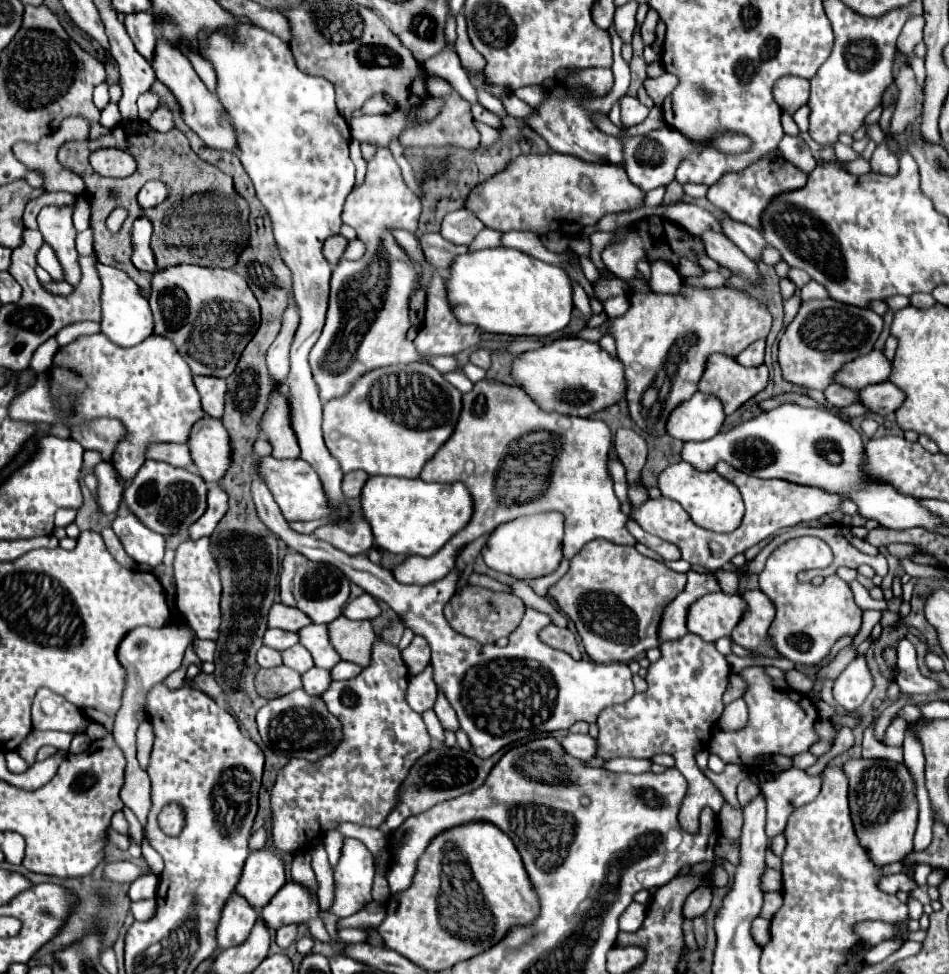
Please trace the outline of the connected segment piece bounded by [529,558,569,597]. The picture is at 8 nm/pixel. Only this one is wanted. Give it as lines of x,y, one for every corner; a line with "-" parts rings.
562,559
558,569
547,576
536,578
530,581
529,585
535,591
536,594
547,597
548,590
552,584
557,583
561,577
563,577
569,569
569,561

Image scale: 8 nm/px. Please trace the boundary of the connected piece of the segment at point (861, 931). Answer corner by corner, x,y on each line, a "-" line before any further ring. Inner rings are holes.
864,921
854,925
854,933
864,941
864,943
880,943
884,939
892,937
892,925
880,923
880,921

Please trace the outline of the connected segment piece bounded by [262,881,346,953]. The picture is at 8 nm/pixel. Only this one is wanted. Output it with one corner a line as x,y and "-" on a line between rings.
288,881
272,897
272,903
268,903
268,907
262,909
262,919
266,921
266,925
270,929
278,929
278,927
290,925
290,923
306,923
314,939
328,943
336,953
344,953
344,949
346,949
344,941
332,939
330,933
326,931
322,919
320,919
318,895
312,889
308,889
296,881

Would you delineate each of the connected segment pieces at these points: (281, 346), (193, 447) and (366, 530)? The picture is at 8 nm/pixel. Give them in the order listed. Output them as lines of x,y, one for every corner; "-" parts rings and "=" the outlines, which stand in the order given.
288,297
288,307
284,309
284,323
280,327
280,335
274,339
274,343
268,349
266,355
266,363
268,363
268,371
274,383
284,383
286,375
290,371
290,363
288,363
288,351
290,351
290,343
294,339
296,327
300,323
300,315
296,311
294,305
294,297
=
204,417
192,425
192,435
188,435
186,445
198,469
198,475
206,483
216,483
224,477
230,465
230,445
228,431
220,419
=
352,517
346,523
318,527
314,535
320,541
328,541
330,545
334,545
336,549
348,555
366,553
372,547
372,531
370,531
370,525
362,517
358,519

